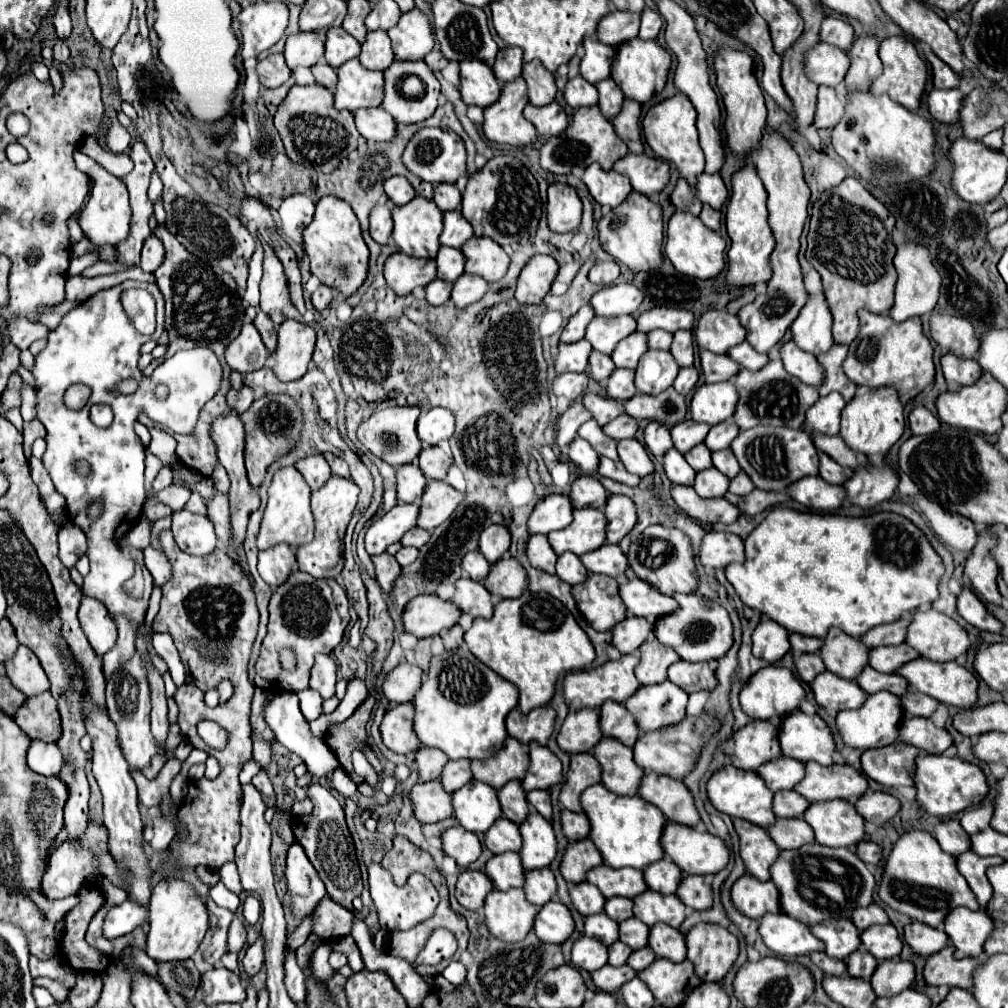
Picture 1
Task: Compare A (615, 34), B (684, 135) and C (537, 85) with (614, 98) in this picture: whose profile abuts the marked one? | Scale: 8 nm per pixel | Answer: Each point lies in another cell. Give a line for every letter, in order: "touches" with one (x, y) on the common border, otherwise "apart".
A: apart
B: apart
C: apart

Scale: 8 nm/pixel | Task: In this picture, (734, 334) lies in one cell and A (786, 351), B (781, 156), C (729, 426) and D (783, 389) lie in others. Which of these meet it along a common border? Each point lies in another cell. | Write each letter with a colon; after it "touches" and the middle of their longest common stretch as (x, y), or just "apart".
A: apart
B: touches (742, 326)
C: apart
D: apart

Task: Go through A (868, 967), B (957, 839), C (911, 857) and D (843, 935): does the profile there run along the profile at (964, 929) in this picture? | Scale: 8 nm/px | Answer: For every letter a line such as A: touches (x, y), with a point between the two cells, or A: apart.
A: apart
B: apart
C: touches (956, 908)
D: apart

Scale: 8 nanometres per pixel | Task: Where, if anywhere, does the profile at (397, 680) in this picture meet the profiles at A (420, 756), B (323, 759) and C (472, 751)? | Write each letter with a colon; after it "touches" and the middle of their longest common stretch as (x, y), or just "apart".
A: apart
B: apart
C: touches (418, 688)

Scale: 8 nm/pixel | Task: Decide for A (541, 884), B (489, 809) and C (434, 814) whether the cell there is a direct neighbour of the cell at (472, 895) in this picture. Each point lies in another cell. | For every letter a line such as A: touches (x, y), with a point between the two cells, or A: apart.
A: apart
B: apart
C: apart

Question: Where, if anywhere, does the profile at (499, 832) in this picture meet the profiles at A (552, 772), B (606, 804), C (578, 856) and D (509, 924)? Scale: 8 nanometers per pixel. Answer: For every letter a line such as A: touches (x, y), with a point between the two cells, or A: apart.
A: apart
B: apart
C: apart
D: apart

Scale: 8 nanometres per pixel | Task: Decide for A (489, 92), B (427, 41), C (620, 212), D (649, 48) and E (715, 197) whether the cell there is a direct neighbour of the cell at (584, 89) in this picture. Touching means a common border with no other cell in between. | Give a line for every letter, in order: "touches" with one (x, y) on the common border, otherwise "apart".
A: apart
B: apart
C: apart
D: apart
E: apart

